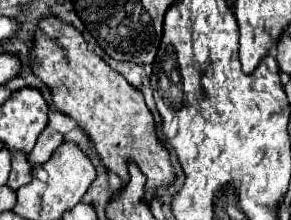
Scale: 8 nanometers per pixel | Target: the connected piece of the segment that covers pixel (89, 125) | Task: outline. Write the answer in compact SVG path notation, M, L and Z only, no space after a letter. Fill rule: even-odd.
M45 18L35 34L33 60L37 60L33 62L33 72L51 88L53 106L83 128L83 132L93 140L105 168L115 172L123 186L129 180L129 160L147 176L147 204L151 204L157 190L175 182L175 168L169 160L167 148L155 134L155 120L141 90L133 88L119 72L111 70L95 52L87 50L87 42L75 26L55 18Z

